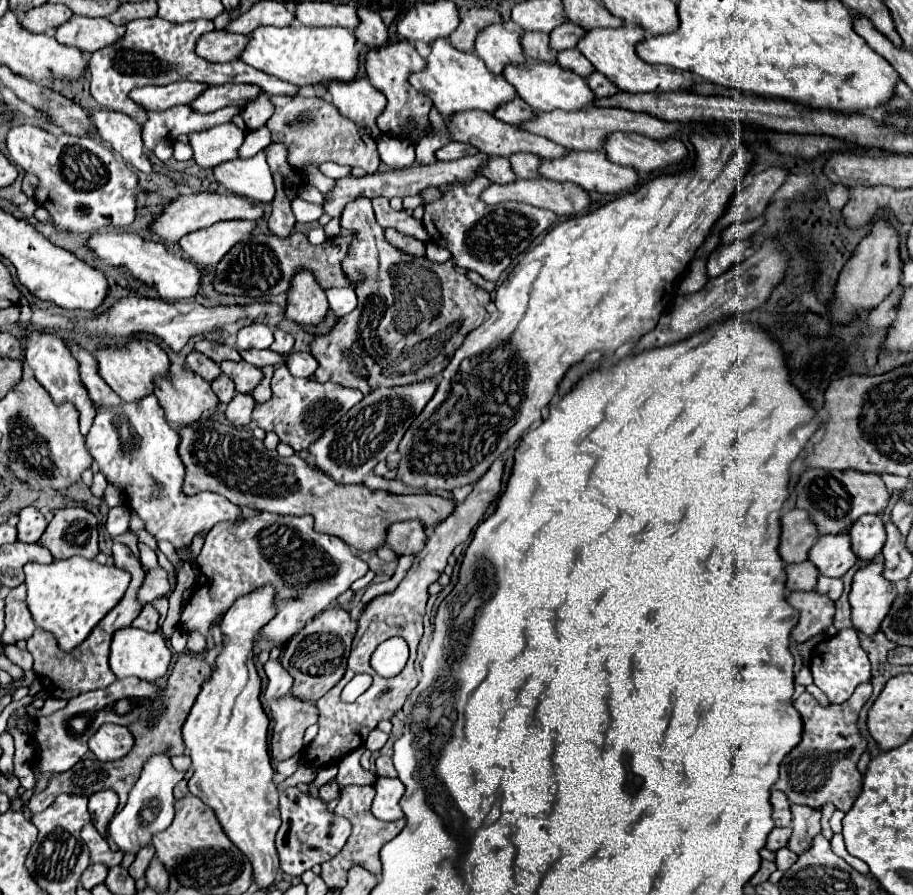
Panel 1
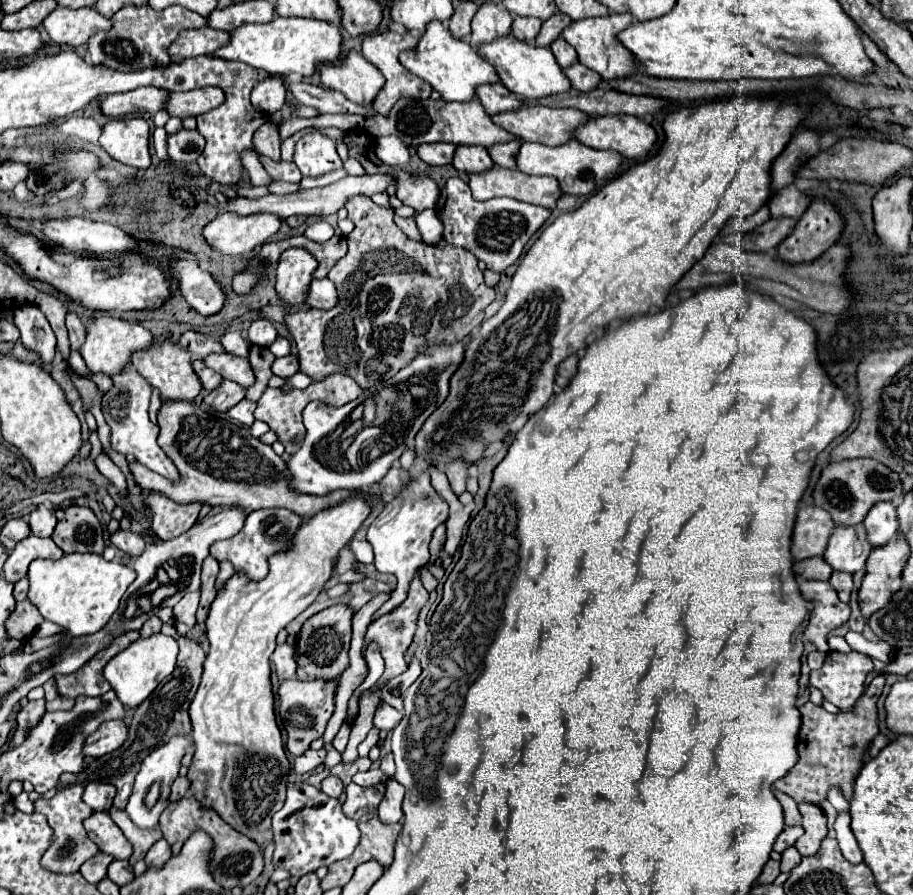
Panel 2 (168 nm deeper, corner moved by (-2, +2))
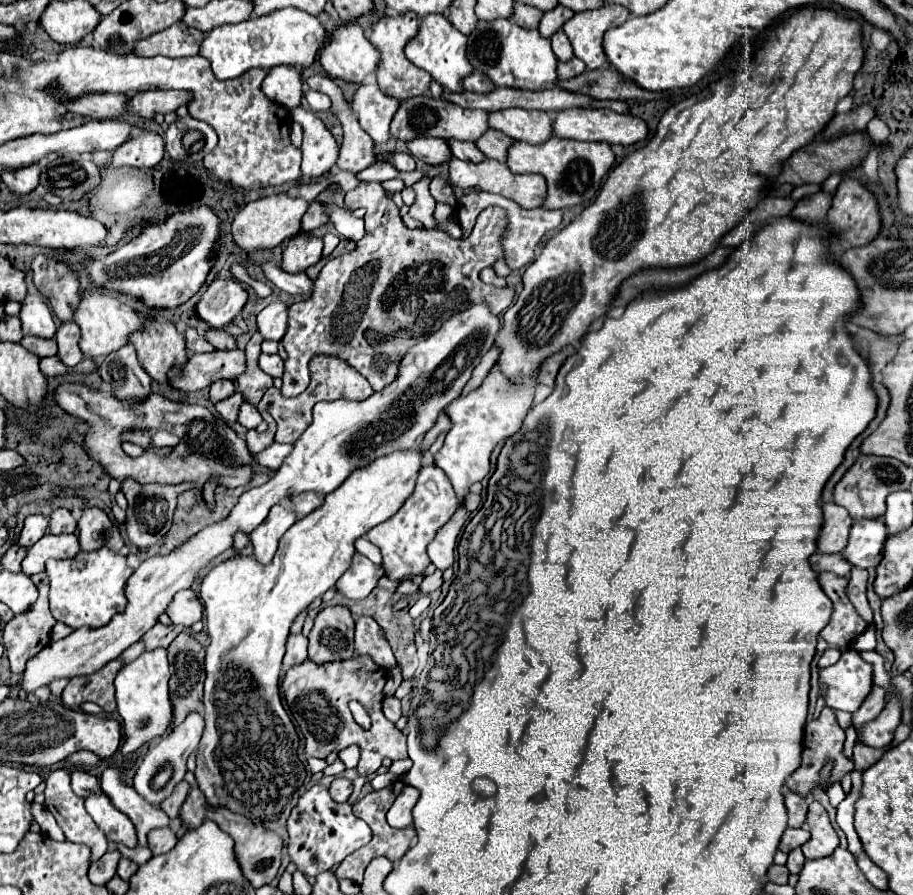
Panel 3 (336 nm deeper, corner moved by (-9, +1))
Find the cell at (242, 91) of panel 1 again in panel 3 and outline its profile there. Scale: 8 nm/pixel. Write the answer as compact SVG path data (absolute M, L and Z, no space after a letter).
M145 90L129 96L129 112L137 112L143 118L153 118L157 112L175 112L187 104L191 94L179 90Z

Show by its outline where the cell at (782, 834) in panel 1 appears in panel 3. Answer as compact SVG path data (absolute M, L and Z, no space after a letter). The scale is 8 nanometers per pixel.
M787 828L787 830L783 832L783 836L781 836L779 850L781 850L781 852L791 852L793 848L803 846L809 838L811 838L811 834L809 834L807 828Z

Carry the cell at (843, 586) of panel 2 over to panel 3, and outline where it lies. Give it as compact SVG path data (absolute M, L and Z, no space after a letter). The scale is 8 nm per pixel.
M853 568L851 570L851 576L849 576L849 586L847 586L847 592L849 594L847 596L851 598L851 602L857 608L859 616L867 624L871 624L873 622L873 612L871 612L871 606L869 606L867 596L865 596L865 592L867 592L867 578L869 578L869 572L867 570Z

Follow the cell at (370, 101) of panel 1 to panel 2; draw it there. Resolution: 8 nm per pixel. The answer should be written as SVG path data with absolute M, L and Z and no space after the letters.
M352 51L336 65L322 65L320 79L324 87L340 91L358 105L370 105L384 87L382 73L358 51Z

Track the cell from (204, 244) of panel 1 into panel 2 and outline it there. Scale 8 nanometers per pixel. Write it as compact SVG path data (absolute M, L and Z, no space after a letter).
M222 213L202 229L202 235L206 243L222 255L248 257L256 245L266 243L280 229L280 223L282 219L270 213L246 217Z

